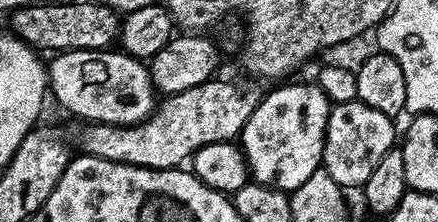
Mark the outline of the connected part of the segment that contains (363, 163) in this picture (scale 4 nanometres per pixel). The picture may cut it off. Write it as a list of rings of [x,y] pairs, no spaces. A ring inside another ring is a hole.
[[[336,102],[329,113],[321,167],[343,189],[362,188],[363,183],[369,181],[373,169],[377,169],[377,161],[381,161],[389,148],[396,146],[397,135],[395,139],[395,127],[391,123],[394,123],[392,116],[364,103]]]

